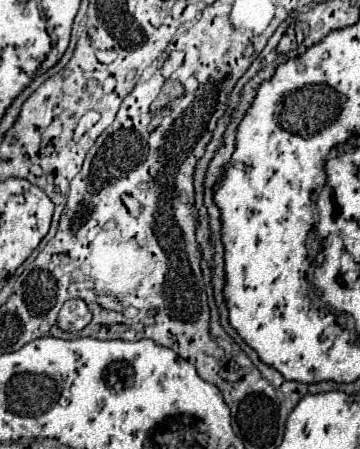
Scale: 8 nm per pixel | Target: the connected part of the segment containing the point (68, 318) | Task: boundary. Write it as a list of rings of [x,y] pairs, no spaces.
[[[79,298],[67,300],[63,304],[63,308],[59,310],[59,316],[57,316],[59,328],[67,330],[67,332],[79,332],[89,322],[91,322],[91,312],[89,312],[87,304],[83,300],[79,300]]]

